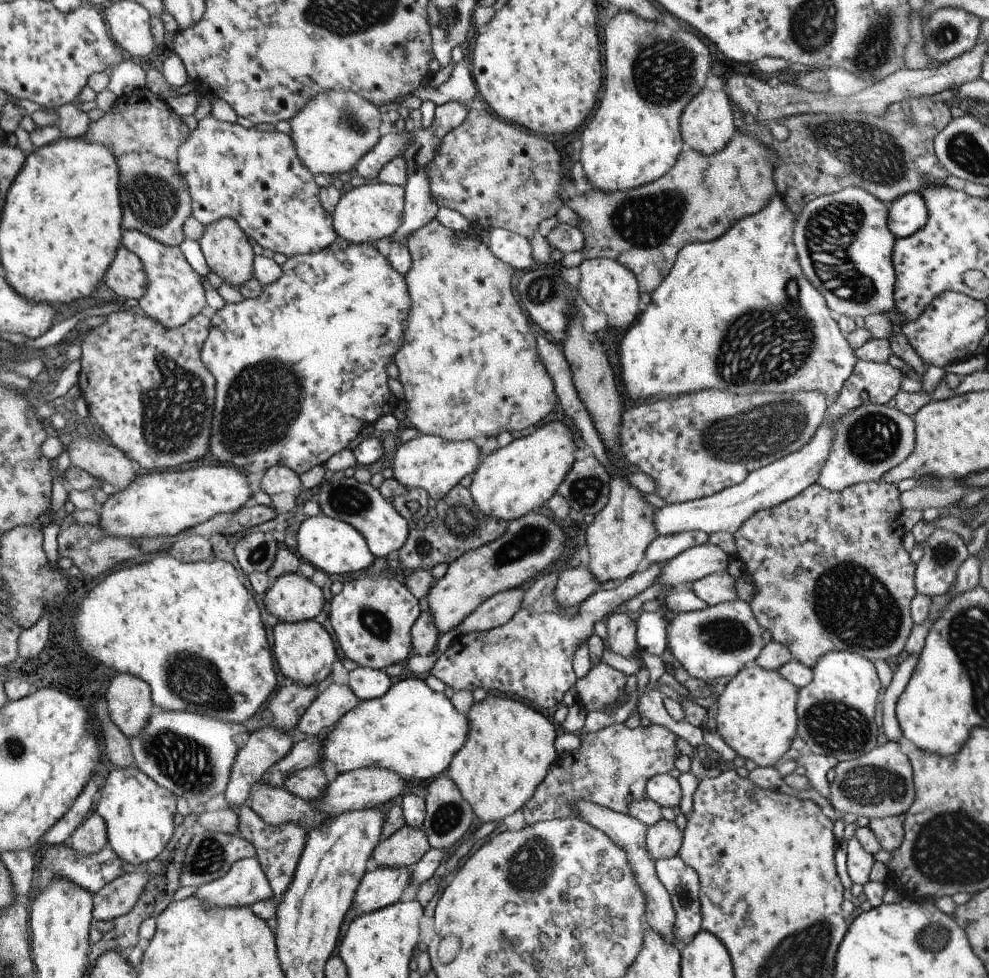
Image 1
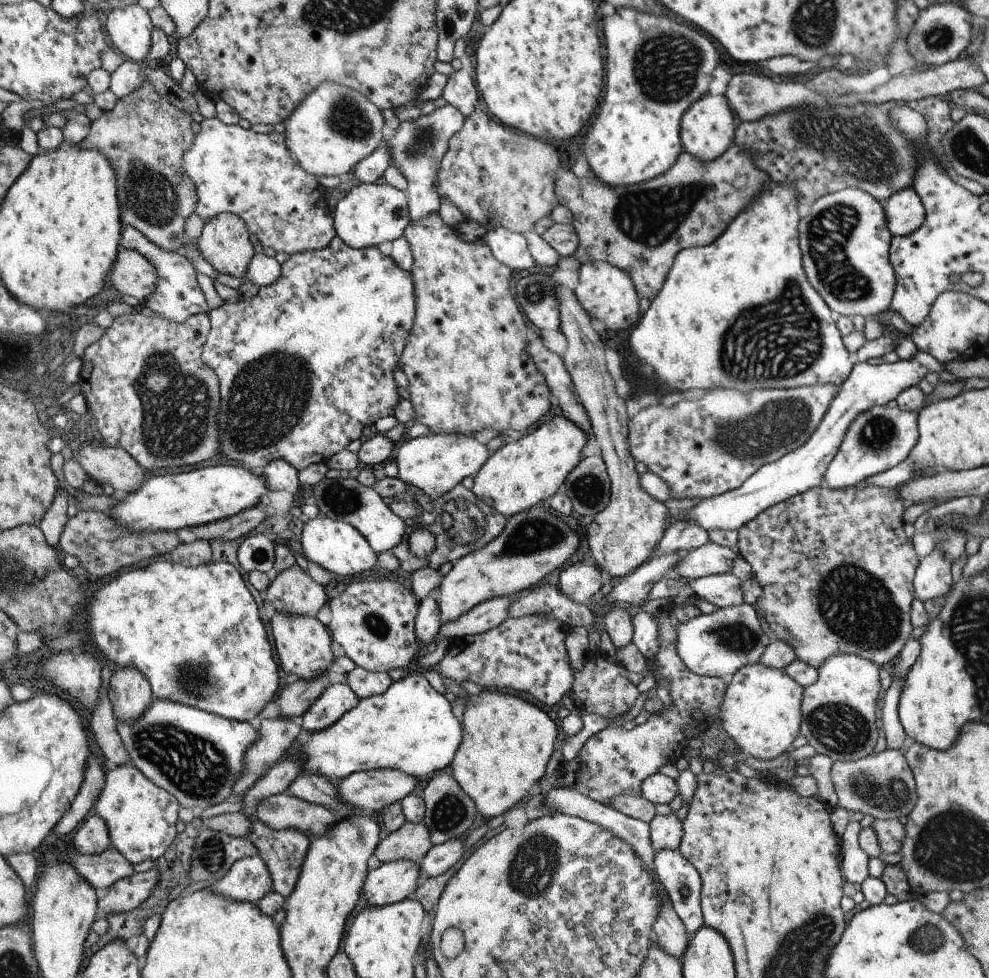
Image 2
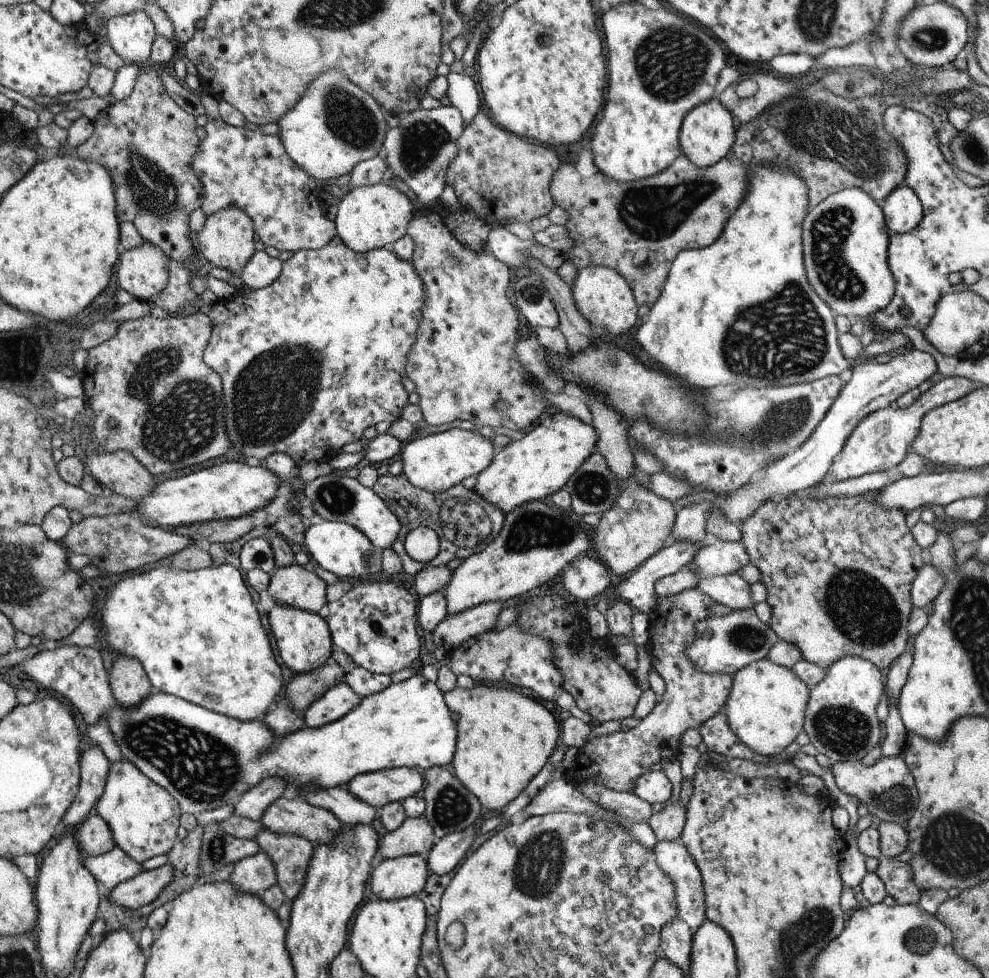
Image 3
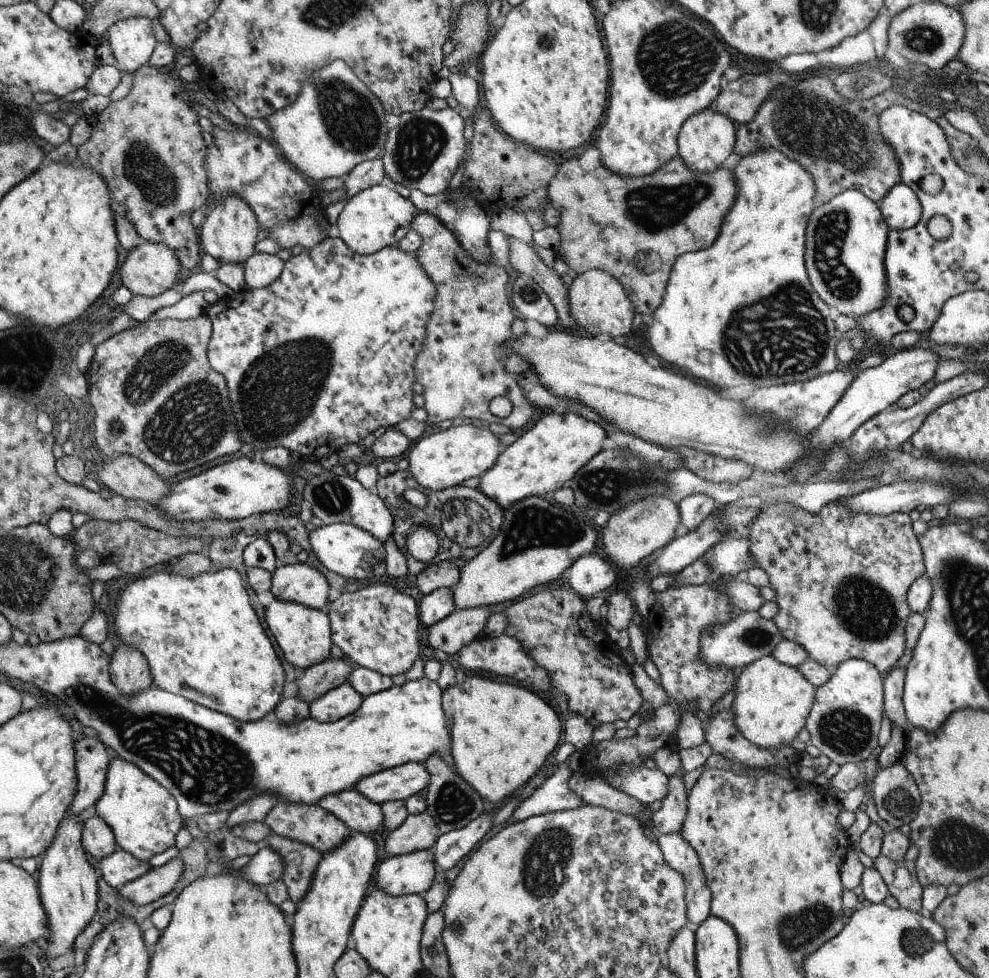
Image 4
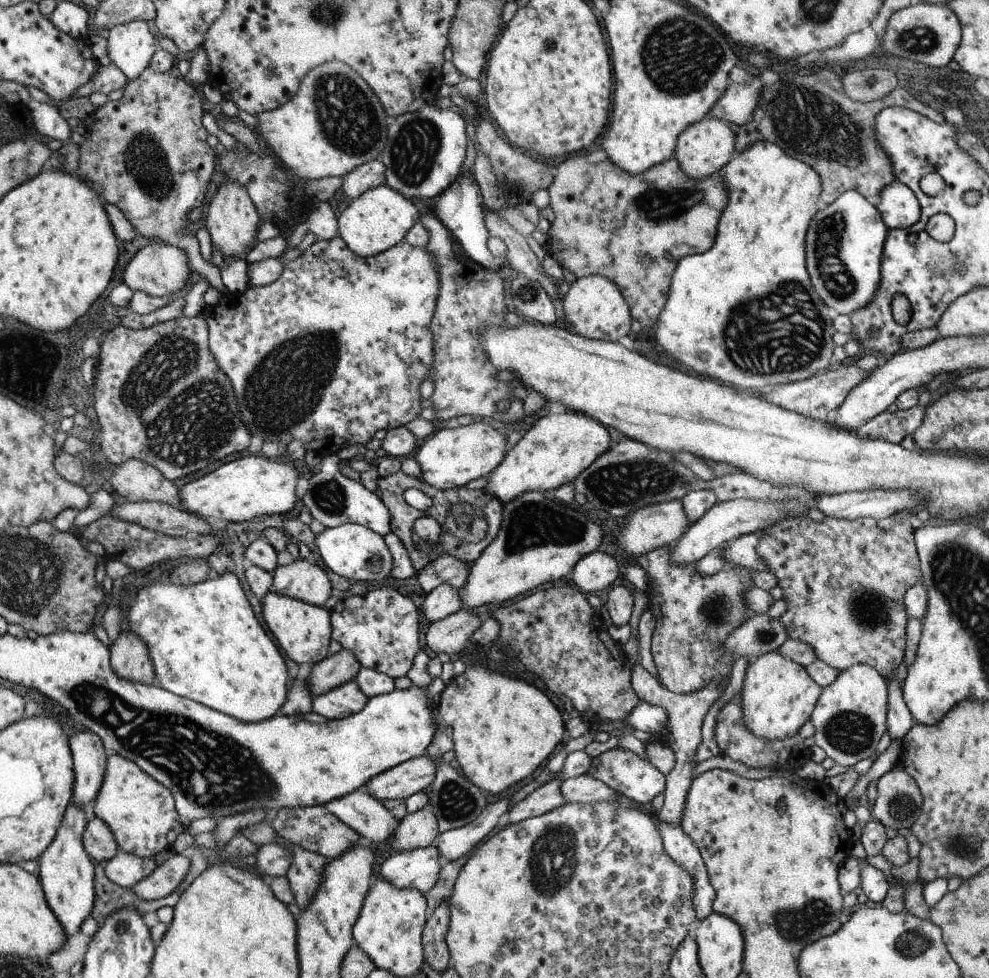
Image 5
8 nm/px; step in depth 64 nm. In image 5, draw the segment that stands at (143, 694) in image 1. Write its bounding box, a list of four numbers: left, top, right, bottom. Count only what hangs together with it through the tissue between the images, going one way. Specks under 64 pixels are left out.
[109,628,157,685]

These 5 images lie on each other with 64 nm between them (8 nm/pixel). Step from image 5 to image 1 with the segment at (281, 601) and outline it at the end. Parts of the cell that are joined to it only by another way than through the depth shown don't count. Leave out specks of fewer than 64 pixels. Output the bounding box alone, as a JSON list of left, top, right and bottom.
[273,619,336,686]

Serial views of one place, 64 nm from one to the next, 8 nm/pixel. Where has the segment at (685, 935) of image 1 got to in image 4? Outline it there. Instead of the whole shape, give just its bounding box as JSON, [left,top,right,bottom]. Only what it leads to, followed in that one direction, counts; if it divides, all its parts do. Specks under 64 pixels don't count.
[657,832,712,928]

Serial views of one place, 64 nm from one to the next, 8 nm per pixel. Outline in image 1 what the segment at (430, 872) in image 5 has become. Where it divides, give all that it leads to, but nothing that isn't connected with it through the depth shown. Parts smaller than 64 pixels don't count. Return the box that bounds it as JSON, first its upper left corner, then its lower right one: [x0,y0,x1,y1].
[354,867,410,914]

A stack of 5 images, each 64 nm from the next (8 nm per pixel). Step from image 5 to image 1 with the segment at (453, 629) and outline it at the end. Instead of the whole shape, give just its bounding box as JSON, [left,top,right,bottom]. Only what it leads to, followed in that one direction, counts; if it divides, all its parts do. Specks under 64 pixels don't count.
[454,587,525,635]

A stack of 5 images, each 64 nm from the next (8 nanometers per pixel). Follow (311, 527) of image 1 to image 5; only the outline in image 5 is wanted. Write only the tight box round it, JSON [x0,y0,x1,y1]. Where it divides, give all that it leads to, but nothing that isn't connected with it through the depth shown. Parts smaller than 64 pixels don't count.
[315,523,392,582]

